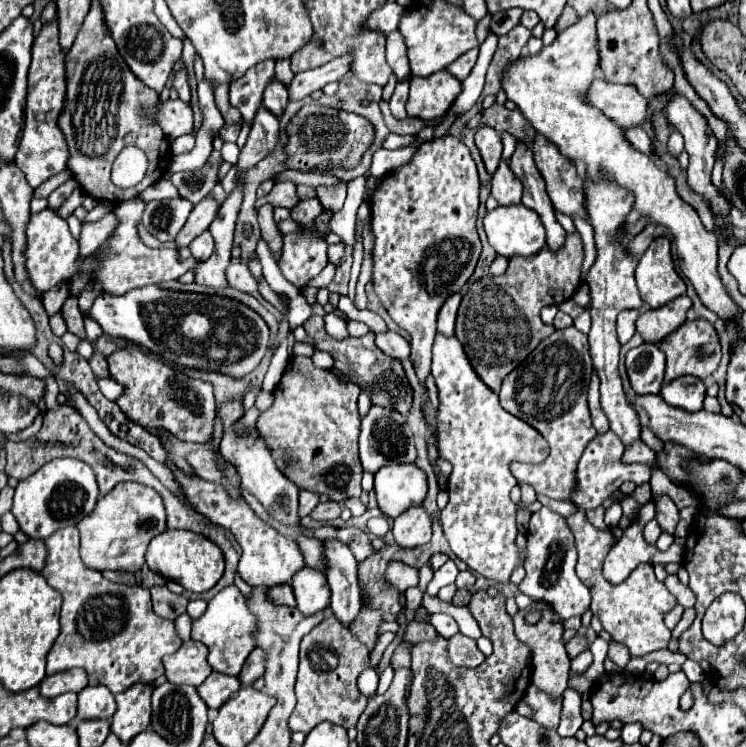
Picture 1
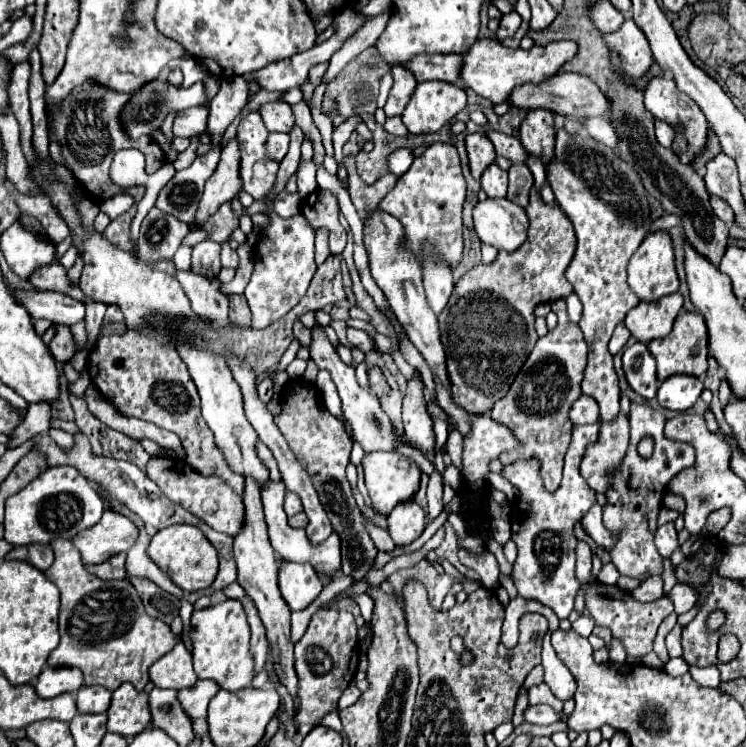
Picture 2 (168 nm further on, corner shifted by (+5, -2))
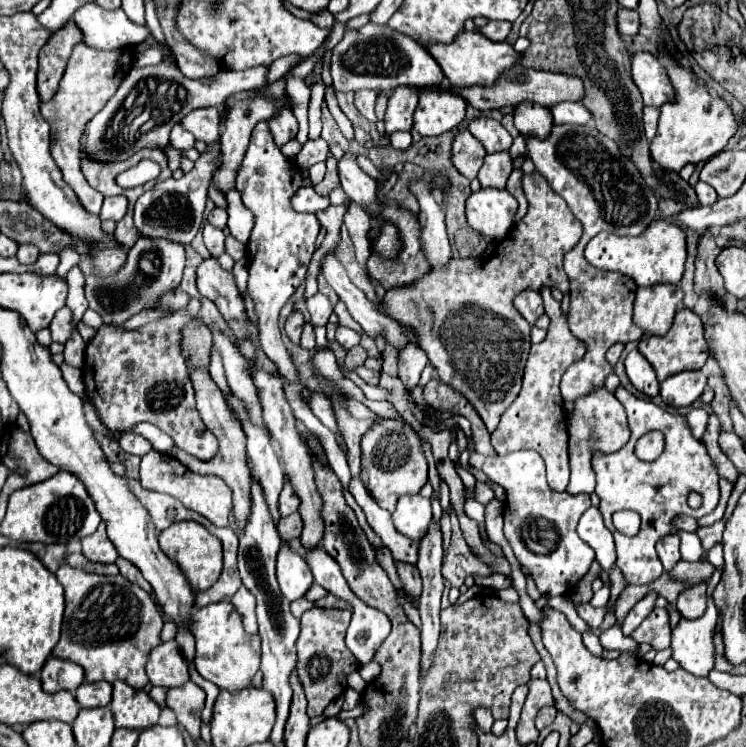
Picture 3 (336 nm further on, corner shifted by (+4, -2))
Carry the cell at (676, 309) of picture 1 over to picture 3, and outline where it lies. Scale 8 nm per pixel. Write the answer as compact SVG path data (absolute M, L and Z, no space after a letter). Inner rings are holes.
M672 284L638 288L632 320L644 334L662 336L670 330L682 298L682 288Z

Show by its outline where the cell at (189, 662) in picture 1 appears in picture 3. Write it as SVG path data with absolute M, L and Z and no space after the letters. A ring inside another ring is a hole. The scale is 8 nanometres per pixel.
M176 640L162 642L152 650L150 660L146 664L146 672L152 686L174 688L184 686L184 682L190 680L186 658Z

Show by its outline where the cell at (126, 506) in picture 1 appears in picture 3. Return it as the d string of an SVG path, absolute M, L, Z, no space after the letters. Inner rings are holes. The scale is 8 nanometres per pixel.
M100 524L92 536L82 538L82 554L92 562L102 562L102 564L112 564L120 556L116 546L112 546L112 542L108 540L104 524Z

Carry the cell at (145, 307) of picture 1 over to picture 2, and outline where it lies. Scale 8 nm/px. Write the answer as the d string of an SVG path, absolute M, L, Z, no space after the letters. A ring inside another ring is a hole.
M15 290L15 300L29 312L33 320L45 318L53 324L77 324L85 318L85 306L83 302L75 302L73 298L67 298L59 292L39 292L39 290Z

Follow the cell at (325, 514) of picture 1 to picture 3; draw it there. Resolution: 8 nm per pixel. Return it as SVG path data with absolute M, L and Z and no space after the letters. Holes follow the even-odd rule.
M294 512L286 518L280 518L280 522L278 522L278 532L280 532L284 542L292 540L292 538L298 538L300 530L302 530L302 518L300 518L298 512Z

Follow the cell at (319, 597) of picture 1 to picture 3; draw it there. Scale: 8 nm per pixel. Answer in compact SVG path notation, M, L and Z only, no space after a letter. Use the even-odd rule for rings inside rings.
M282 544L278 552L276 576L278 576L280 590L288 602L304 598L314 582L306 560L294 550L290 550L286 544Z

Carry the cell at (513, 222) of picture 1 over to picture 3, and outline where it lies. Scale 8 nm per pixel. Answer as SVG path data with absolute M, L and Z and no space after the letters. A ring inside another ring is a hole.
M482 188L466 202L468 224L494 242L500 242L510 234L516 210L518 202L512 198L512 194L494 188Z

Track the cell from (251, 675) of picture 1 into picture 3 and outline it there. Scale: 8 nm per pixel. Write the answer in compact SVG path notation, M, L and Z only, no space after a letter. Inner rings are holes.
M240 588L234 596L232 596L232 604L234 608L238 610L238 614L242 616L242 622L244 622L244 628L248 634L258 634L258 622L256 622L256 612L254 612L254 606L256 606L256 600L252 598L252 594L248 592L248 588Z

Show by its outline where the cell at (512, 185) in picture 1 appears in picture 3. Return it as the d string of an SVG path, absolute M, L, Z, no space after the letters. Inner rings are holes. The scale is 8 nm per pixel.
M496 152L488 154L484 160L484 166L478 172L478 180L482 188L506 188L506 180L512 172L512 160L508 152Z

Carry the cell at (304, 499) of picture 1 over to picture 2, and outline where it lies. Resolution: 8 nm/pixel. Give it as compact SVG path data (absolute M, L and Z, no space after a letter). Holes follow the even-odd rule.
M287 492L287 494L285 494L285 514L287 514L287 516L293 516L293 514L297 514L297 512L301 512L301 510L303 510L303 506L301 506L301 502L299 502L299 496Z

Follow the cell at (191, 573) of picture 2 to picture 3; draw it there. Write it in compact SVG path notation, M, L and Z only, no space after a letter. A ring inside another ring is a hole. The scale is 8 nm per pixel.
M174 522L172 526L168 526L166 530L160 532L158 542L160 542L160 548L164 550L164 554L180 566L184 578L188 580L188 584L192 586L194 592L206 590L218 580L218 576L222 572L222 546L220 546L220 540L216 536L212 536L202 524Z

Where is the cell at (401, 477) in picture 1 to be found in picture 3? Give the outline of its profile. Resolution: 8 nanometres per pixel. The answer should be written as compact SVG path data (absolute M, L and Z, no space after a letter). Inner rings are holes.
M382 420L362 438L362 474L366 490L388 512L396 508L396 500L406 494L416 494L428 482L428 464L420 450L414 428L406 422Z

